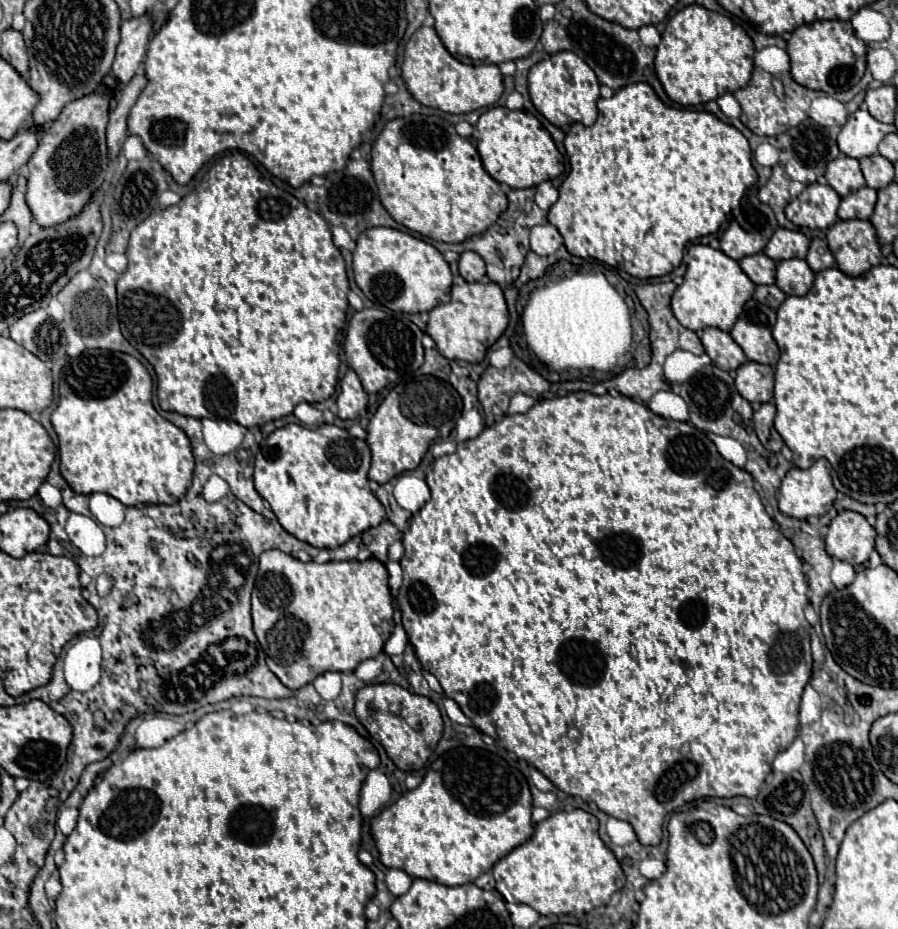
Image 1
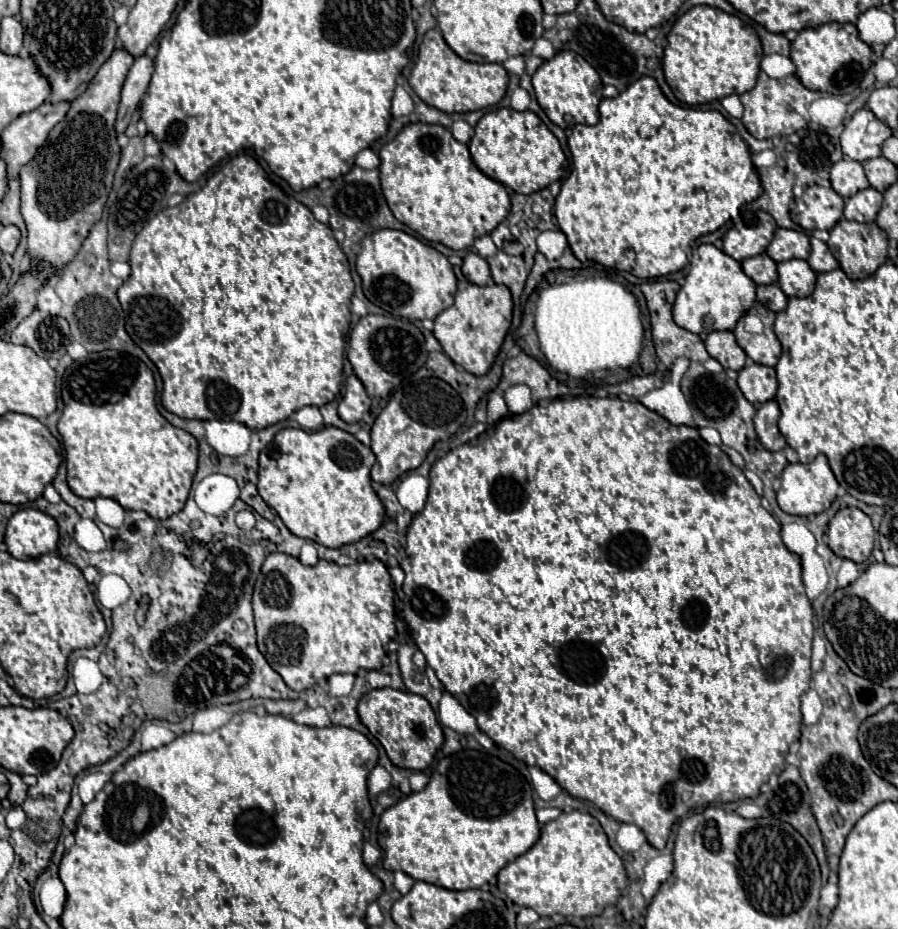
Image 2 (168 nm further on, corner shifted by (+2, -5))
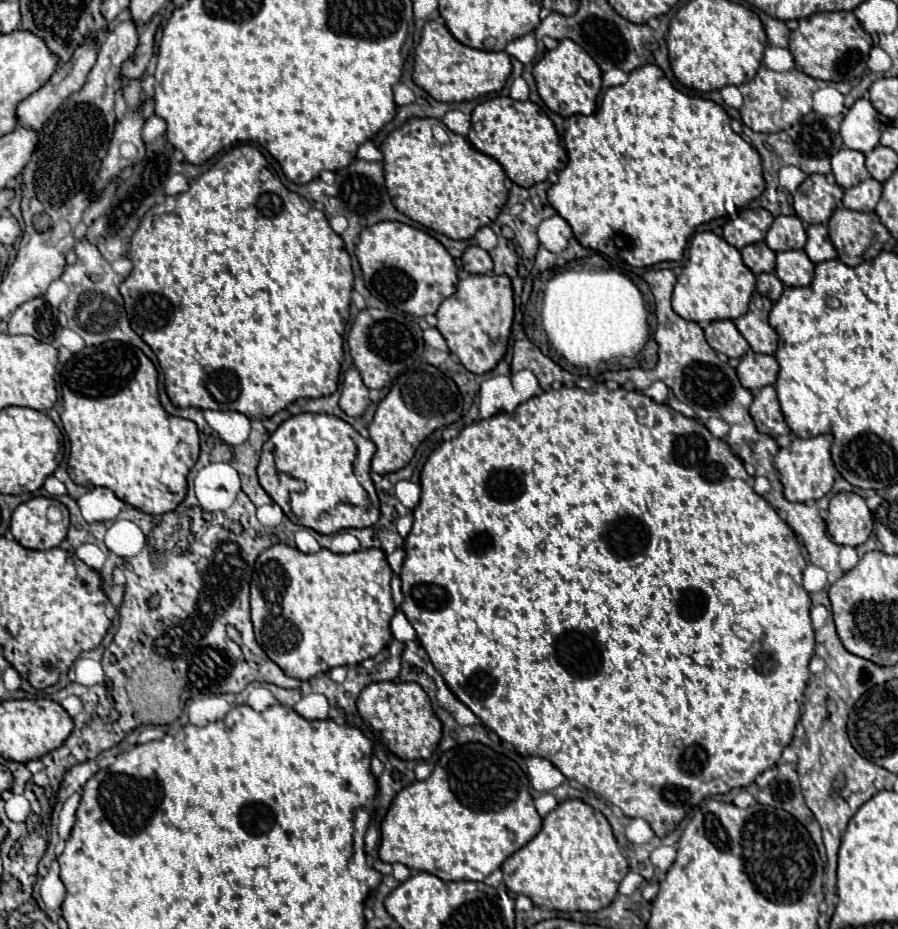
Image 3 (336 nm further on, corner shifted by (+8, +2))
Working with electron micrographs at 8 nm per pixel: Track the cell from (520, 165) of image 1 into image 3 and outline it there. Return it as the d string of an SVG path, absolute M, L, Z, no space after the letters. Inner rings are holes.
M494 97L480 103L472 111L472 127L468 141L480 153L496 159L508 179L520 187L532 187L546 181L550 171L560 171L568 163L566 149L562 147L554 123L532 101L514 101L510 97Z

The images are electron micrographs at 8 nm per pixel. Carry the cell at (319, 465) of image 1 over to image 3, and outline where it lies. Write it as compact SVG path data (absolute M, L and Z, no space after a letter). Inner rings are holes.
M302 413L284 421L264 443L258 461L258 481L262 489L278 503L284 515L302 527L314 529L320 535L332 535L340 529L370 527L380 517L380 501L374 483L370 479L370 459L374 455L374 443L364 439L346 421L326 413Z

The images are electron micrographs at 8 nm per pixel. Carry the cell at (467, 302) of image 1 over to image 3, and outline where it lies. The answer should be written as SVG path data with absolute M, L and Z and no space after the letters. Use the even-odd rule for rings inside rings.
M468 275L460 279L456 293L442 301L436 311L436 329L444 335L450 353L458 355L460 363L476 373L484 375L496 367L504 357L508 335L514 319L514 299L508 275Z

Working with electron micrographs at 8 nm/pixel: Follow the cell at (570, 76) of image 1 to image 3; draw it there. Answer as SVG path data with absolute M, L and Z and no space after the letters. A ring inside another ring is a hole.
M562 39L556 49L548 51L532 69L536 89L540 99L546 103L546 107L562 117L572 117L572 115L590 115L596 107L596 95L600 91L602 83L602 73L596 61L580 49L574 41Z

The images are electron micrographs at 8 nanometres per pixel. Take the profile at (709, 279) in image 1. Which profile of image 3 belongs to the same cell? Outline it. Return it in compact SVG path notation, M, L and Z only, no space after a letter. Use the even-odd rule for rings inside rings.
M702 231L696 233L690 241L688 263L684 265L684 271L674 285L672 309L682 319L694 323L718 321L718 319L736 321L740 315L748 311L754 287L756 287L756 277L742 263L740 251L728 245L722 237L714 235L712 231Z

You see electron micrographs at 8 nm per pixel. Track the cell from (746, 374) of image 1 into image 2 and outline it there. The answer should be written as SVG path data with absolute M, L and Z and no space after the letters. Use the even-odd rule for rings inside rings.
M748 364L738 374L738 386L748 402L764 404L776 396L776 370L762 364Z

